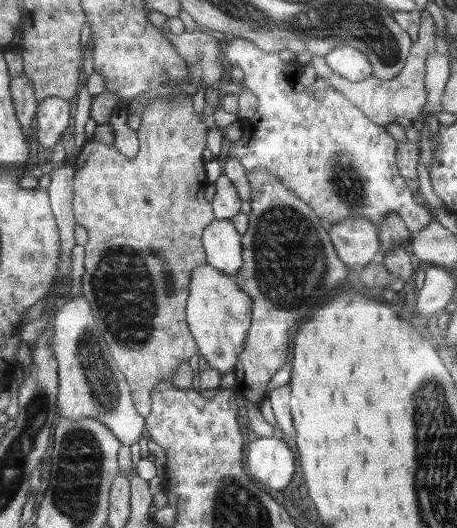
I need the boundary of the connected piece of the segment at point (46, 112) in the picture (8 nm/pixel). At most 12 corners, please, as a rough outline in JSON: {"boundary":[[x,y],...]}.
{"boundary":[[61,97],[38,103],[37,141],[51,150],[71,122]]}

